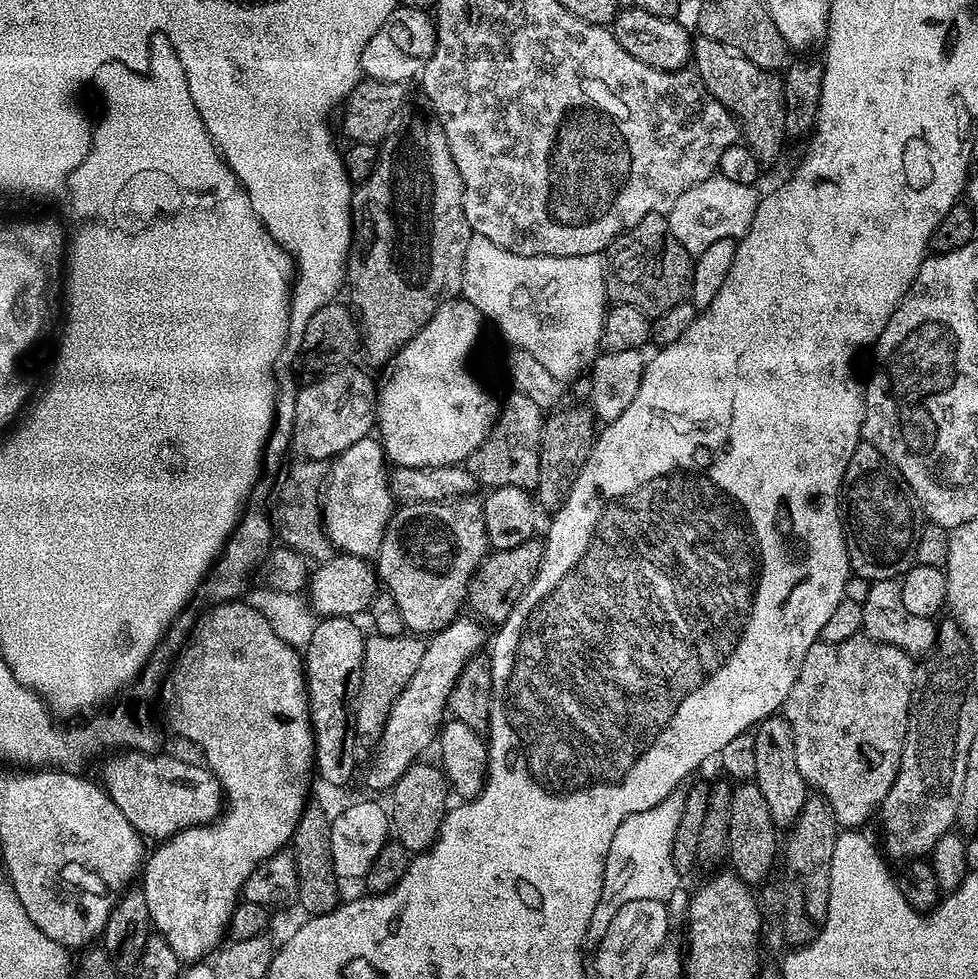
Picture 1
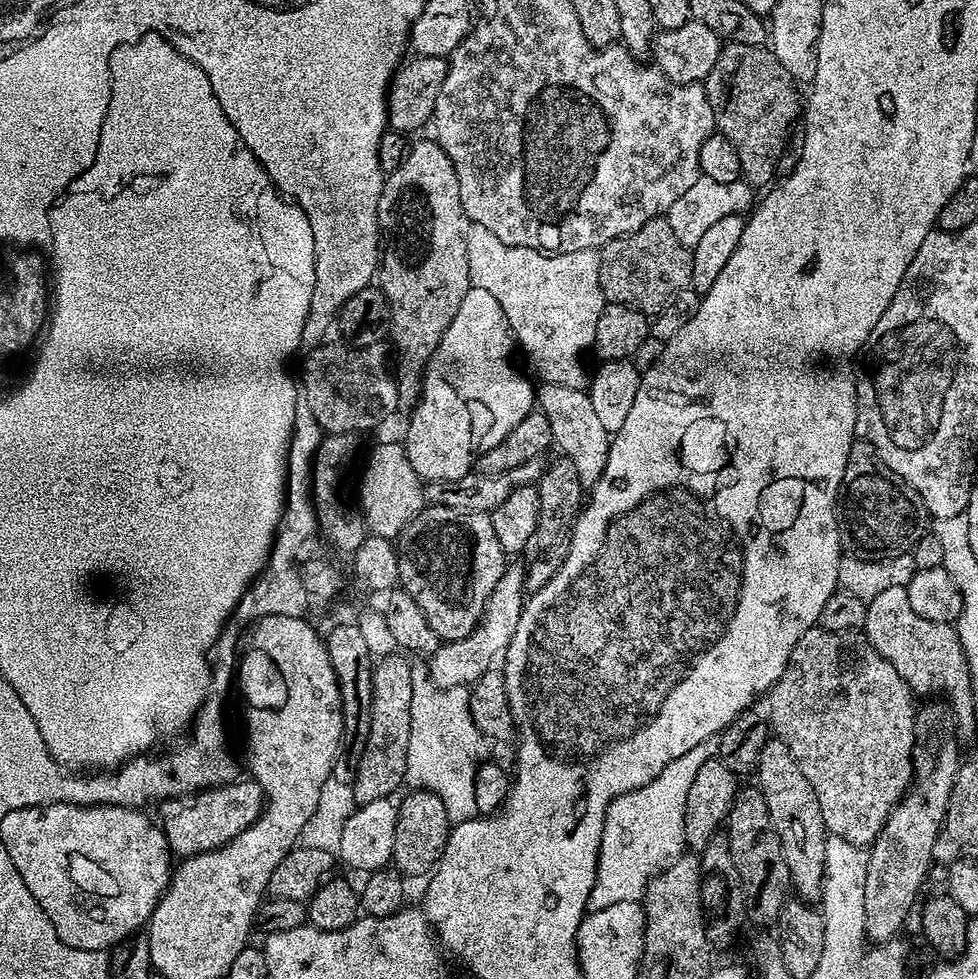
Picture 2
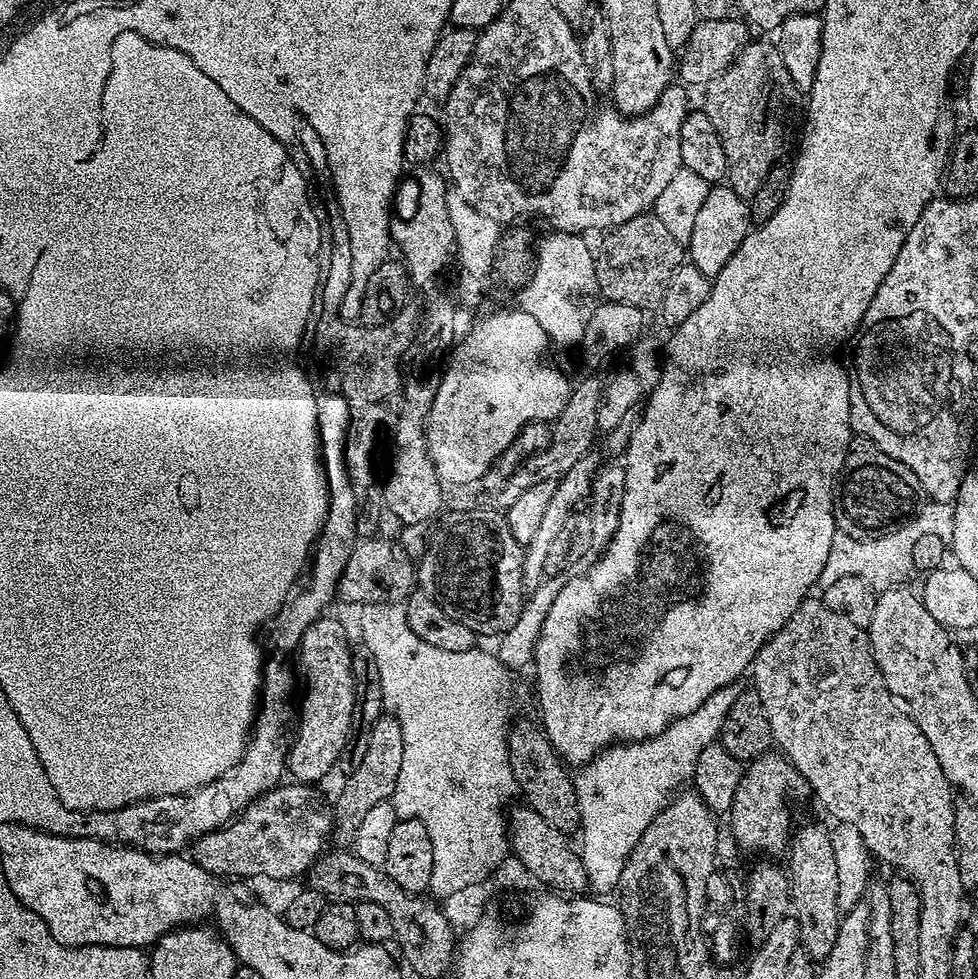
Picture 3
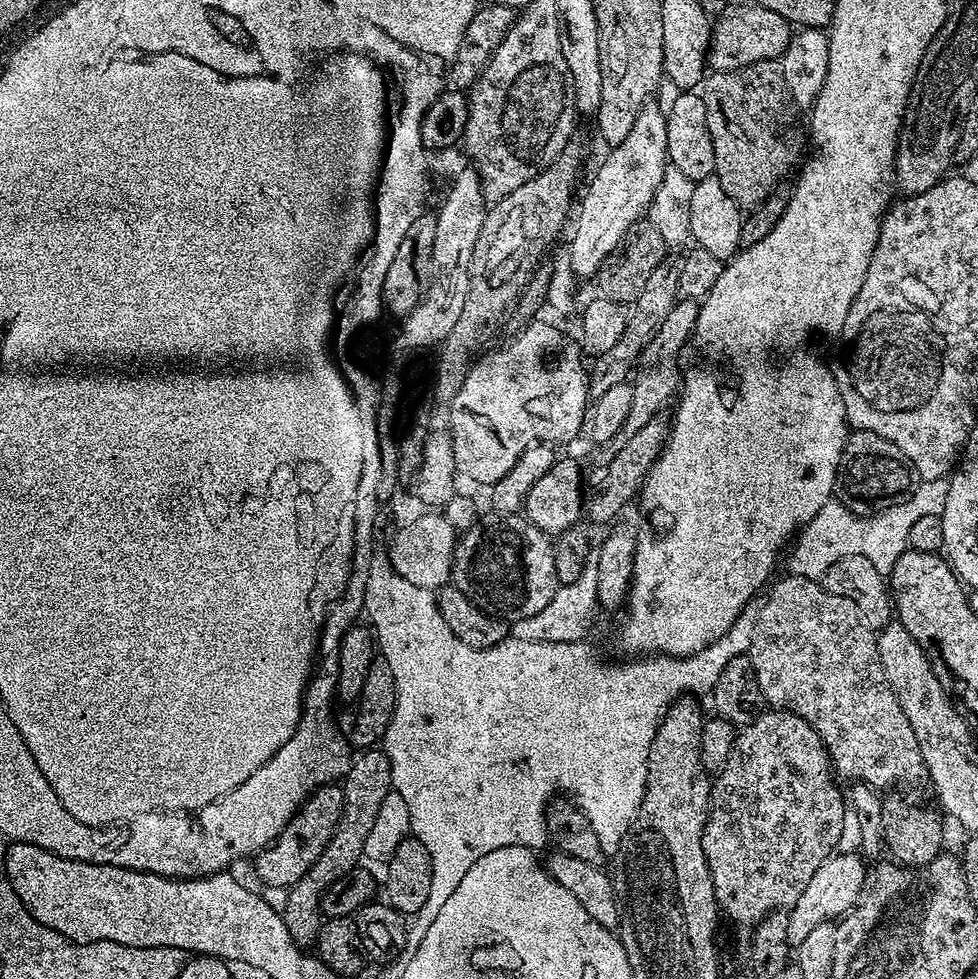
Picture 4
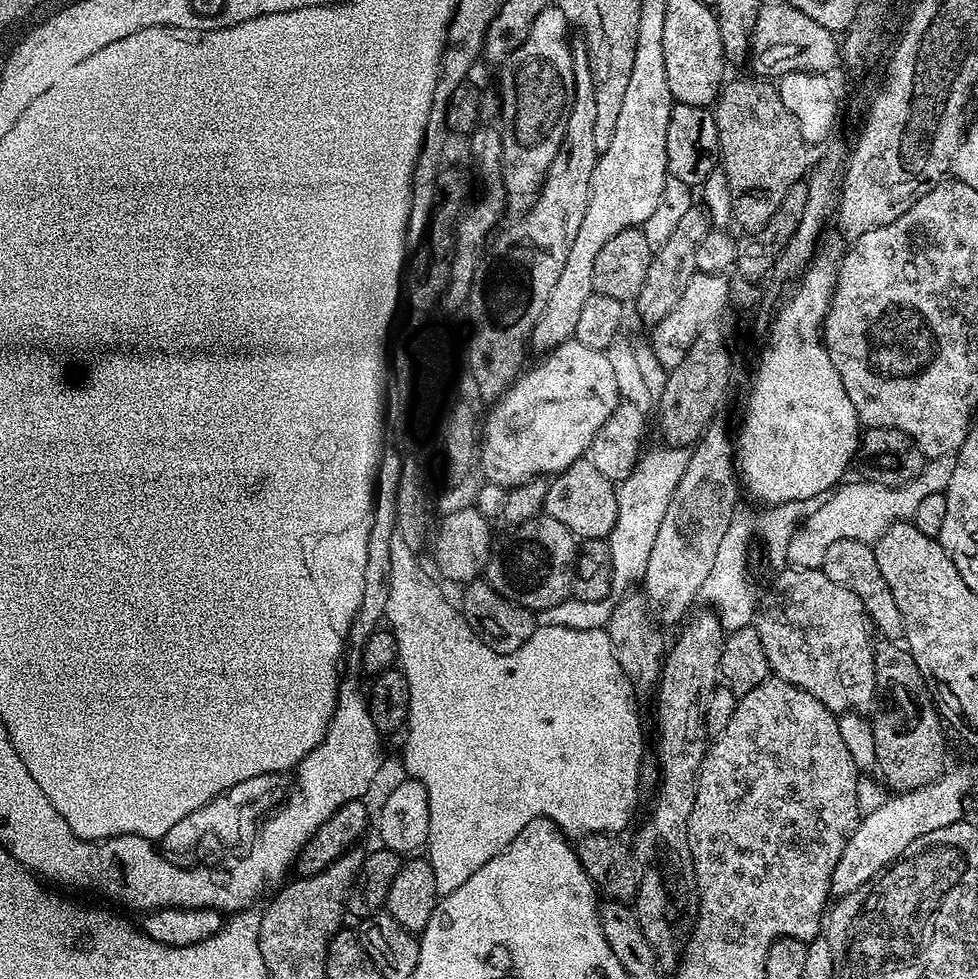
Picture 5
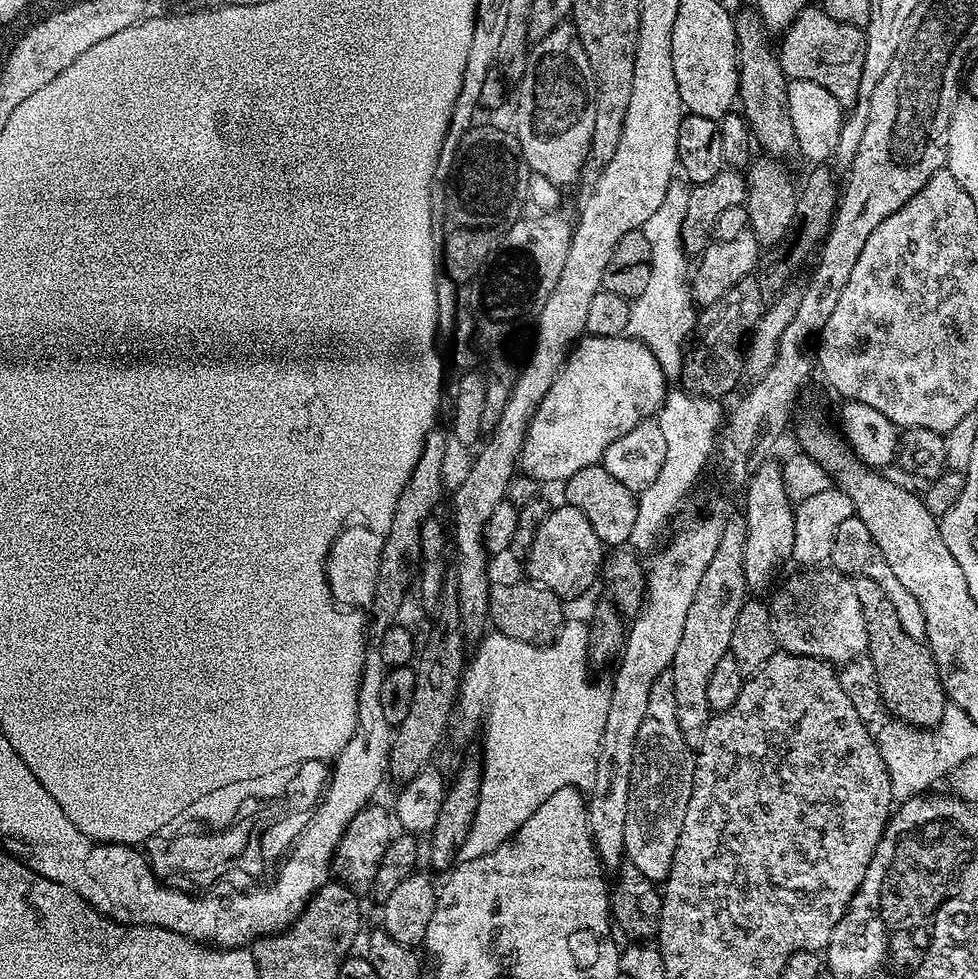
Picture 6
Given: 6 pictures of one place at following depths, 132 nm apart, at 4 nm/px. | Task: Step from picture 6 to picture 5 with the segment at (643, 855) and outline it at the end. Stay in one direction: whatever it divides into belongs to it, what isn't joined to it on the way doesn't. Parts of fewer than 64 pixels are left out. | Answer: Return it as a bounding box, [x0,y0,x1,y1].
[606,591,666,694]

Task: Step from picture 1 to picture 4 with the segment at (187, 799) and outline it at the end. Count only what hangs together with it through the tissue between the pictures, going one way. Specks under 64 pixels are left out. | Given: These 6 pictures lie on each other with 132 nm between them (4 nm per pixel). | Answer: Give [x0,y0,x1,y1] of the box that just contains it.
[255,782,343,889]

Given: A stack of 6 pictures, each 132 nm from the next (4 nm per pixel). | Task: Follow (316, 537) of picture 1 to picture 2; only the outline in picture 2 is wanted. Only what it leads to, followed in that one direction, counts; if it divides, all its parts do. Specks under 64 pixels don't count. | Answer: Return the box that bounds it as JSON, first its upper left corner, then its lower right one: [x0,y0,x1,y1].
[310,432,368,554]

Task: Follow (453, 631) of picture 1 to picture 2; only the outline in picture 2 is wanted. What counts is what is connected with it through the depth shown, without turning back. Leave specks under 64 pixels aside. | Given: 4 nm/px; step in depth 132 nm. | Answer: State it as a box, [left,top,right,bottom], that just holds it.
[430,563,525,688]

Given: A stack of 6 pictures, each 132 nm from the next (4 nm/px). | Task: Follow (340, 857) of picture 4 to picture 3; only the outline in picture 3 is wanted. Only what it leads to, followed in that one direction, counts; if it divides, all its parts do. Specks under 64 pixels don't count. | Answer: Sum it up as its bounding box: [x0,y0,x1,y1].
[331,714,402,846]

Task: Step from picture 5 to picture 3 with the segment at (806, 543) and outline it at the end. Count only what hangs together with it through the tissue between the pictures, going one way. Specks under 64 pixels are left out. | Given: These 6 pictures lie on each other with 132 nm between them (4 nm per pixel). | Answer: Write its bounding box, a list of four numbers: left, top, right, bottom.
[819,503,954,594]

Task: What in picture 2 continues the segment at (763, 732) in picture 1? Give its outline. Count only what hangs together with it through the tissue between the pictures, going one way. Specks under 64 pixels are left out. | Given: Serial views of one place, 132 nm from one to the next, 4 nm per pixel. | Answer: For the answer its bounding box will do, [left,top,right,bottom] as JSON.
[754,738,830,902]

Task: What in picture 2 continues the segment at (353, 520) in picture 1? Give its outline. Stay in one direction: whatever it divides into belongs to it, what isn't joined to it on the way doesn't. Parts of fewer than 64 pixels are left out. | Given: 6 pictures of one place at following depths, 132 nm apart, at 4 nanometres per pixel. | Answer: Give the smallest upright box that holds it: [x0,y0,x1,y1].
[360,443,425,540]

